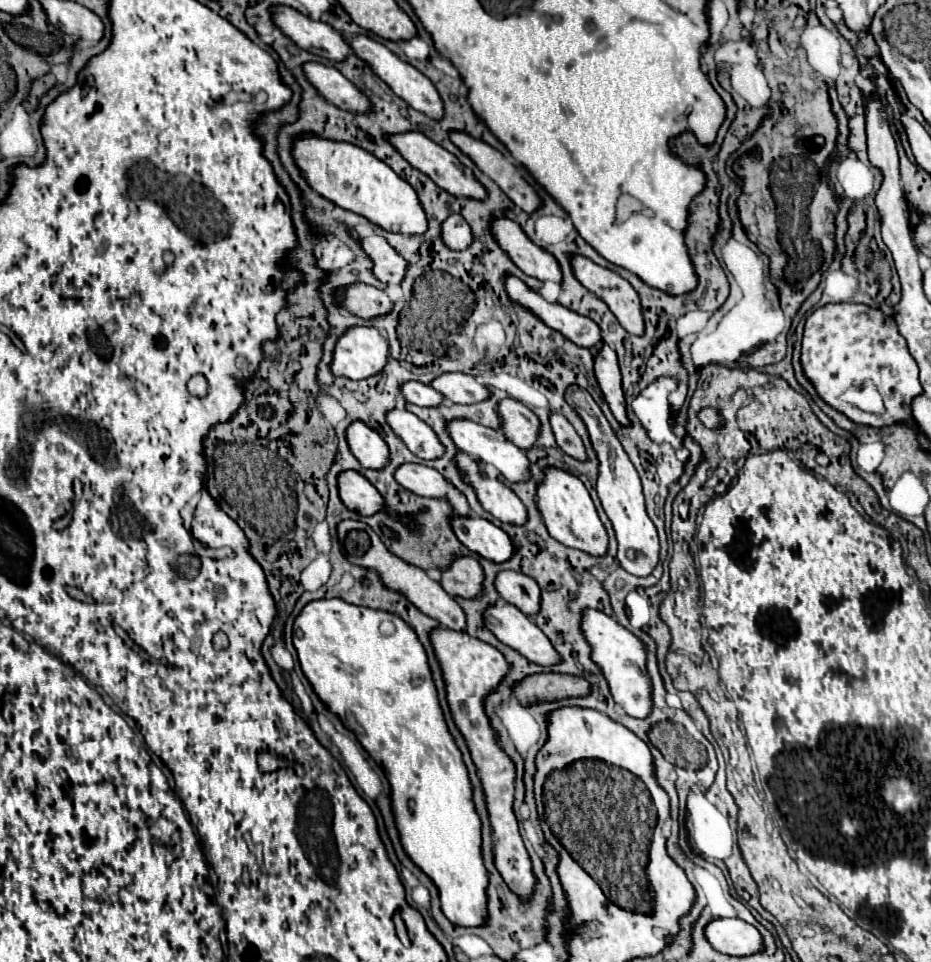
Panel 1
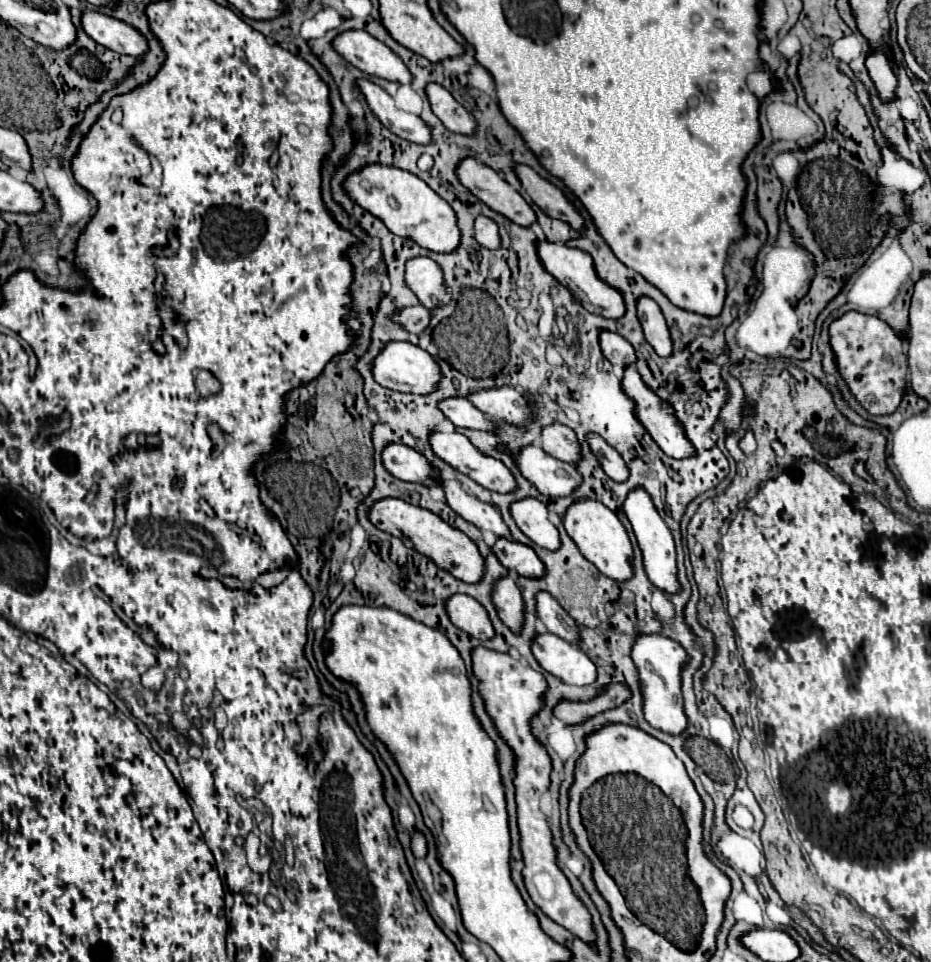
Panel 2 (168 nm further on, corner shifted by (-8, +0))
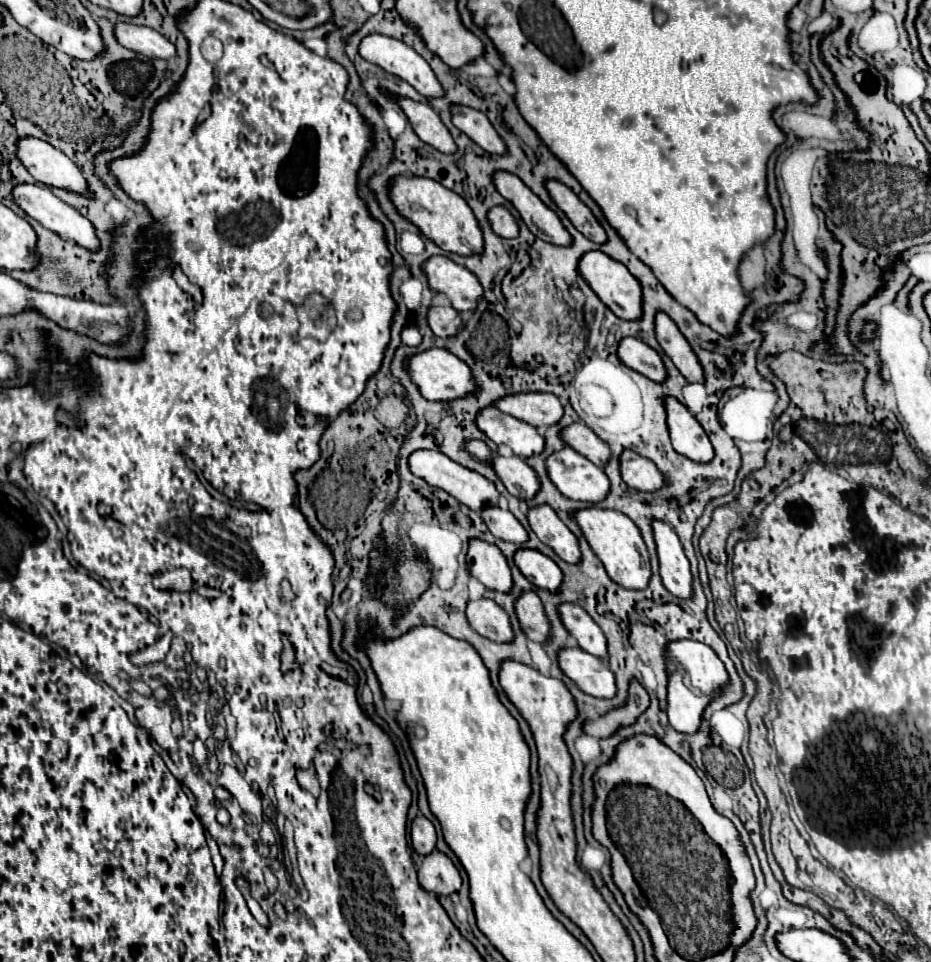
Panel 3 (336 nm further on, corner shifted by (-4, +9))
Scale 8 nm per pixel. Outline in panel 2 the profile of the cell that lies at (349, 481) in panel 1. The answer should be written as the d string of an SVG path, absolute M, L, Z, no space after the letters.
M382 498L382 500L376 500L372 504L368 516L376 528L404 540L404 544L408 548L414 548L420 554L424 554L426 558L432 558L432 562L436 562L438 566L444 566L444 570L448 570L452 576L456 576L464 582L478 582L482 578L484 560L482 560L476 544L460 530L446 524L434 512L430 512L422 506L408 504L408 502L398 500L398 498Z

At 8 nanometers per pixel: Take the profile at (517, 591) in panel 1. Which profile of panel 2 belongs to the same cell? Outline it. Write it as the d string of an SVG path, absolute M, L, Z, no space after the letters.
M546 590L536 592L536 614L538 614L538 620L544 622L548 632L564 638L570 644L578 640L576 622L564 612L564 608L558 604L558 600L550 592Z

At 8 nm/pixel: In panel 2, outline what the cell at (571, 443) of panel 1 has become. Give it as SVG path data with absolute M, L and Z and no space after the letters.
M586 434L586 444L590 446L592 454L596 454L602 470L616 482L622 482L628 478L628 470L620 458L620 454L608 446L598 434Z

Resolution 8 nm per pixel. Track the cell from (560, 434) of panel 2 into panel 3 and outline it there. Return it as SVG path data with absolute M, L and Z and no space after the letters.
M582 421L566 427L562 431L562 437L566 445L570 445L580 455L588 457L594 465L600 465L602 469L610 461L610 455L612 455L610 447L600 437L596 437L596 433L592 433L592 429L588 429Z

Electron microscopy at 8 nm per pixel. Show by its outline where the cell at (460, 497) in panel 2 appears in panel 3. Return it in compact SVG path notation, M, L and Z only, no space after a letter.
M486 507L480 515L486 521L486 525L494 537L498 537L502 541L518 543L518 545L528 541L528 531L522 527L522 523L508 509Z

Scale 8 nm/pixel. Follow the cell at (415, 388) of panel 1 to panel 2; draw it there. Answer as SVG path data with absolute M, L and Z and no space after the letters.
M454 396L454 398L444 398L438 402L438 408L442 410L442 414L456 426L464 426L464 428L476 428L476 430L492 430L494 424L492 420L488 420L478 408L472 406L470 400Z

